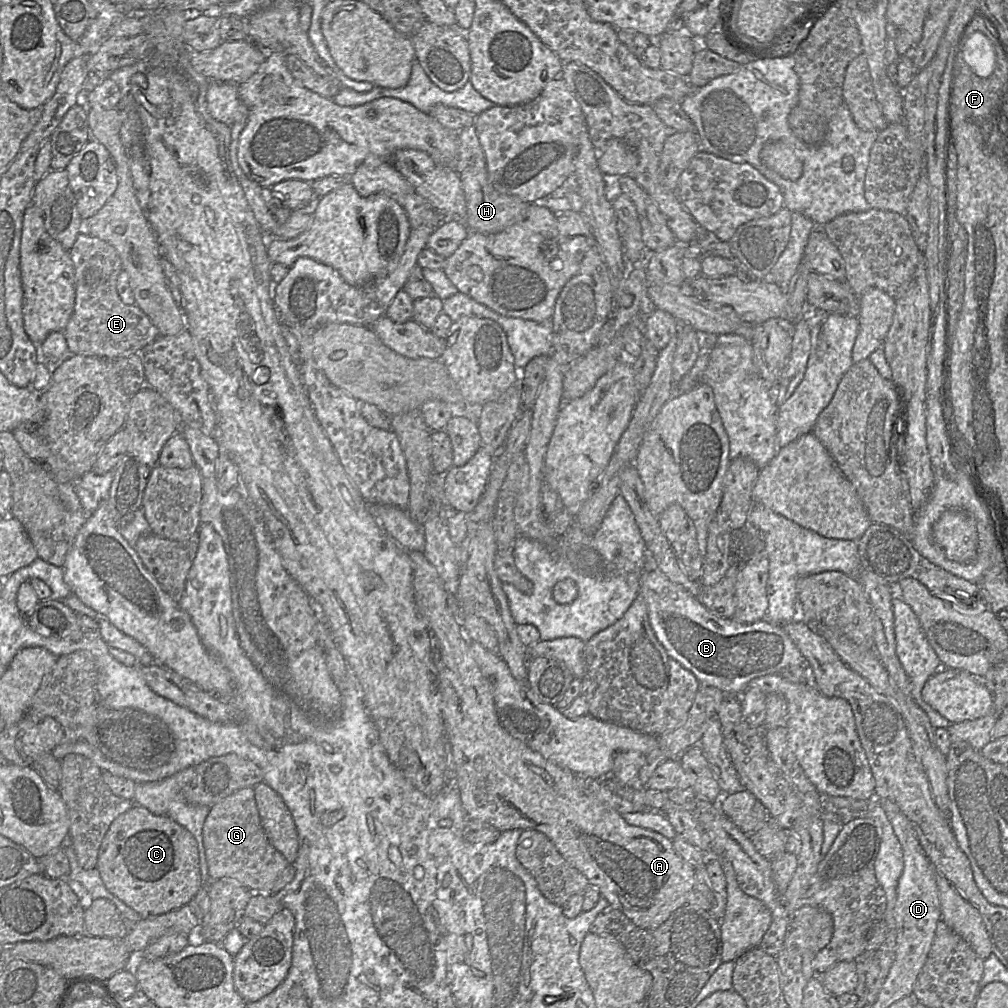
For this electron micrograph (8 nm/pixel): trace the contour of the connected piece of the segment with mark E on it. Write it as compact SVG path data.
M80 233L69 252L75 268L75 304L63 334L70 354L127 359L140 353L159 336L159 331L135 303L127 305L121 301L117 292L117 279L123 268L116 249L99 238Z

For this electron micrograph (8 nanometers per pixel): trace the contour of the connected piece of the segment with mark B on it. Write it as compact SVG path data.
M643 570L639 578L639 590L647 603L649 622L658 641L671 658L694 674L700 685L716 687L726 695L736 695L744 692L754 678L778 674L787 666L804 666L807 663L781 625L767 619L744 624L732 618L719 618L709 612L698 597L671 582L658 570Z

